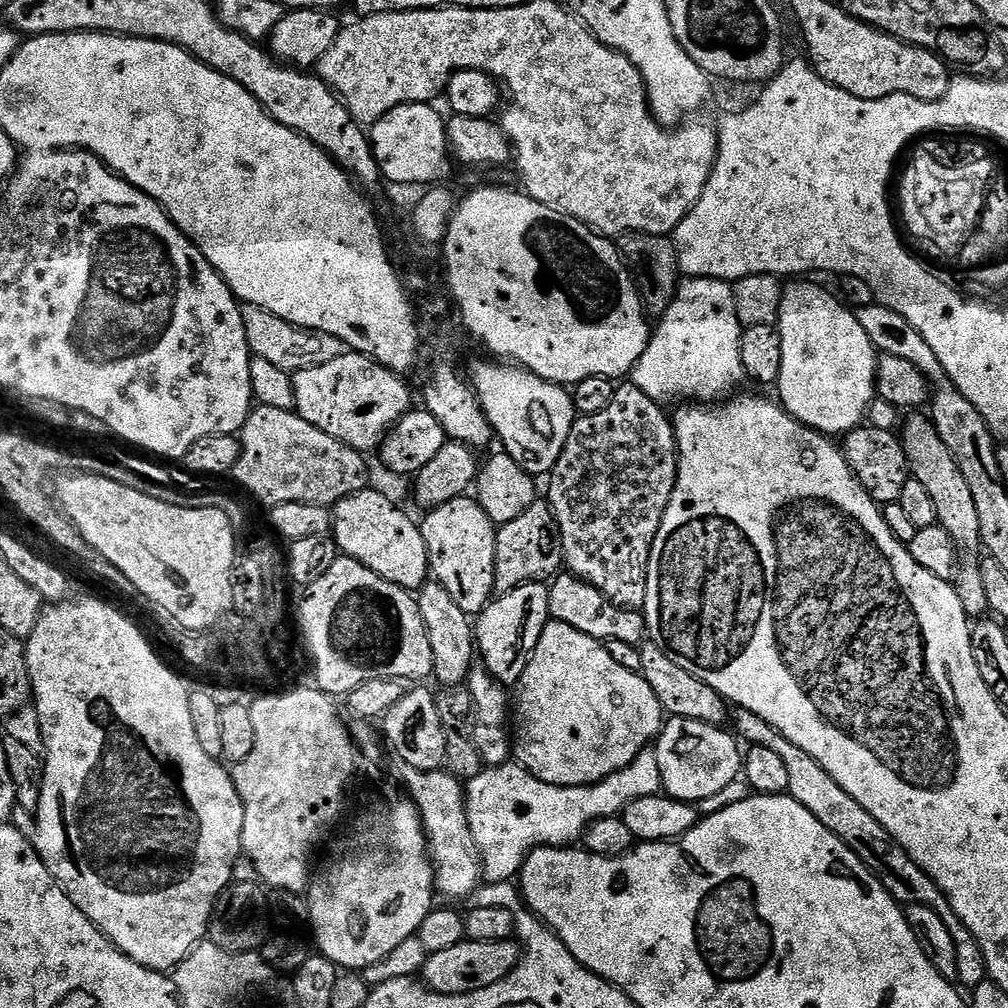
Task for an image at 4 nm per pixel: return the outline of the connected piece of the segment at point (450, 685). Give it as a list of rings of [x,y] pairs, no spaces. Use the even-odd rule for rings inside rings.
[[[435,578],[423,584],[415,593],[415,598],[422,622],[426,626],[426,634],[430,638],[430,650],[434,654],[432,676],[438,683],[444,684],[440,686],[445,689],[459,689],[472,673],[478,656],[473,617],[464,612],[462,606],[450,598],[450,594],[446,594],[446,586],[442,586]]]

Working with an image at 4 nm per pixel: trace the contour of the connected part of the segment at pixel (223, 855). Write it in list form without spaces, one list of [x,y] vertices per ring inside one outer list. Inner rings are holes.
[[[69,598],[67,600],[49,603],[47,607],[41,611],[32,635],[27,637],[26,647],[28,649],[28,673],[32,679],[34,706],[38,710],[38,722],[42,722],[42,738],[44,739],[44,751],[42,753],[42,767],[44,769],[42,798],[38,802],[38,810],[34,814],[34,820],[36,820],[36,836],[34,835],[36,852],[50,870],[52,877],[60,883],[60,888],[68,895],[70,902],[74,902],[74,906],[78,906],[78,910],[82,910],[82,914],[86,914],[86,918],[90,918],[90,922],[94,922],[94,926],[98,926],[98,930],[102,934],[106,934],[106,938],[114,947],[122,950],[134,962],[138,962],[150,970],[165,974],[171,973],[191,954],[193,948],[209,935],[210,925],[212,923],[212,912],[215,910],[220,897],[228,891],[232,884],[234,862],[242,854],[244,846],[244,807],[242,806],[242,798],[236,789],[236,784],[232,781],[231,771],[229,771],[217,757],[206,754],[206,750],[202,750],[202,745],[198,743],[198,738],[194,735],[194,722],[190,719],[189,685],[184,685],[183,682],[160,661],[159,654],[148,645],[147,638],[144,637],[118,609],[111,608],[106,601],[75,600],[75,598]]]

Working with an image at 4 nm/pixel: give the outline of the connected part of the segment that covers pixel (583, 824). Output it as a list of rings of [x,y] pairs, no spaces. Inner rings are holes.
[[[649,746],[634,758],[630,766],[617,772],[611,772],[597,784],[582,784],[559,788],[542,782],[528,772],[521,764],[509,762],[499,766],[485,767],[473,780],[466,784],[466,803],[468,805],[468,825],[480,852],[482,876],[485,881],[500,884],[503,880],[519,877],[520,867],[526,862],[528,854],[536,848],[562,848],[572,846],[585,835],[596,820],[619,817],[630,802],[638,798],[655,796],[662,788],[662,770],[658,770],[658,758],[655,747]]]

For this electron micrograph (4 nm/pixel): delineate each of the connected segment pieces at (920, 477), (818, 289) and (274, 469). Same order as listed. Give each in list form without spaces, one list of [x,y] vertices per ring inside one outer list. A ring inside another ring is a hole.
[[[912,414],[903,421],[899,433],[900,445],[908,459],[908,471],[911,479],[922,482],[922,487],[930,493],[934,502],[936,522],[950,534],[956,547],[958,567],[954,577],[954,587],[962,602],[962,610],[970,618],[984,618],[989,615],[985,586],[982,583],[982,526],[978,523],[978,506],[974,502],[974,494],[970,494],[970,486],[962,470],[958,470],[958,462],[954,462],[954,454],[946,450],[946,442],[938,438],[938,430],[934,430],[931,419],[924,414]]]
[[[792,282],[792,284],[783,289],[783,296],[781,298],[781,308],[778,319],[778,327],[782,334],[782,374],[780,375],[780,382],[778,391],[779,403],[782,405],[785,412],[789,412],[791,416],[795,417],[802,425],[807,428],[813,428],[816,431],[827,436],[845,435],[851,432],[856,427],[859,427],[863,420],[867,417],[868,409],[872,406],[872,401],[877,399],[876,395],[876,362],[878,353],[876,347],[870,342],[870,338],[866,334],[866,330],[862,330],[862,326],[858,322],[856,312],[839,295],[831,296],[826,289],[820,284],[804,284],[808,282]]]
[[[274,406],[253,407],[238,433],[238,439],[240,453],[234,479],[265,506],[286,502],[310,502],[310,506],[331,509],[338,501],[350,498],[369,487],[365,453],[338,442],[338,438],[330,438],[330,434],[322,434],[318,426],[310,426],[310,422],[306,422],[306,418],[302,418],[294,410],[274,410]]]

